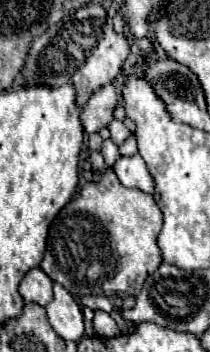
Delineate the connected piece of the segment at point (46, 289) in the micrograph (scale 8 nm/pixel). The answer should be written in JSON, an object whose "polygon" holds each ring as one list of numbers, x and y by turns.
{"polygon":[[30,269,26,273,26,277,20,283,20,295,22,299,28,303,38,303,42,307,46,307,52,301,52,279,48,279,48,275,44,275,44,271]]}

